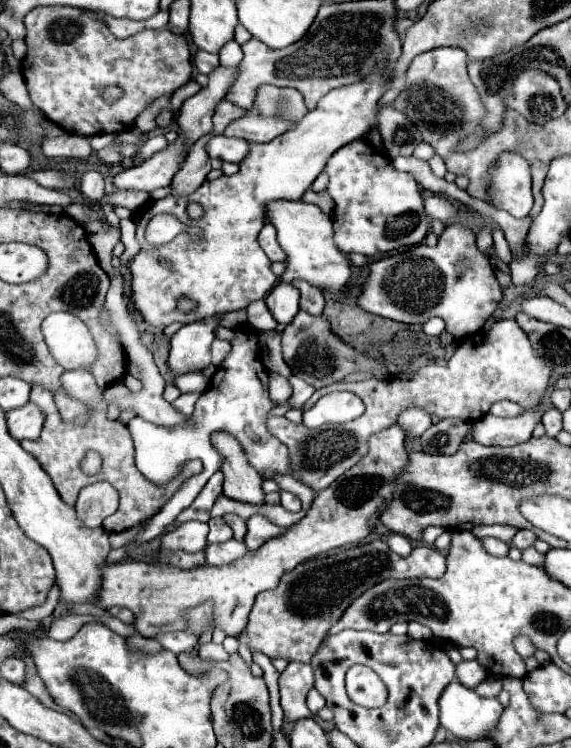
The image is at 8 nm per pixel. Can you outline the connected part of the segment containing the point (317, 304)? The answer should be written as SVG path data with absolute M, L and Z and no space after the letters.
M294 280L294 286L300 290L300 310L306 310L308 314L322 314L322 308L324 308L324 294L314 286L310 286L308 282L304 280Z

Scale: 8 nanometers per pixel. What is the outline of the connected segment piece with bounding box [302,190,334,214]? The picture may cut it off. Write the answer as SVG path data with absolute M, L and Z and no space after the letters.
M306 190L306 192L304 192L304 196L302 196L302 200L304 200L304 202L310 202L310 204L320 206L326 214L330 214L330 212L332 212L332 208L334 208L334 200L330 198L330 194L326 194L326 190L322 190L322 192Z

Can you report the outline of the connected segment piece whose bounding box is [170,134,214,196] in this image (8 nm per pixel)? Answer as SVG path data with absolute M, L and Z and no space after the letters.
M206 134L202 136L190 150L190 154L186 156L184 164L180 166L180 170L176 172L170 188L172 194L192 194L208 176L208 172L212 170L210 166L210 156L206 154L206 142L210 142L214 134Z

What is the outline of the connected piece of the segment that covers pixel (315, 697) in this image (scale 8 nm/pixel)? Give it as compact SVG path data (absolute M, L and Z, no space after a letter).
M312 688L310 694L308 694L308 708L310 708L310 712L312 712L312 714L318 714L318 710L324 708L324 706L326 706L324 698L322 698L322 696Z

